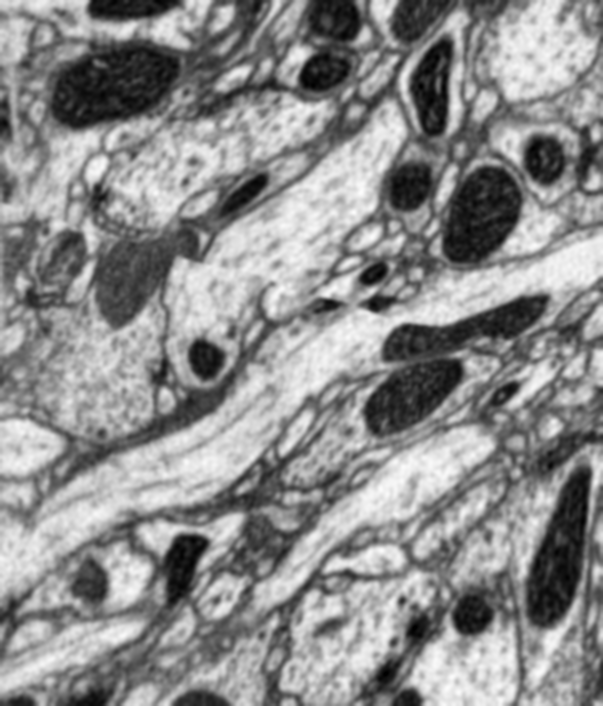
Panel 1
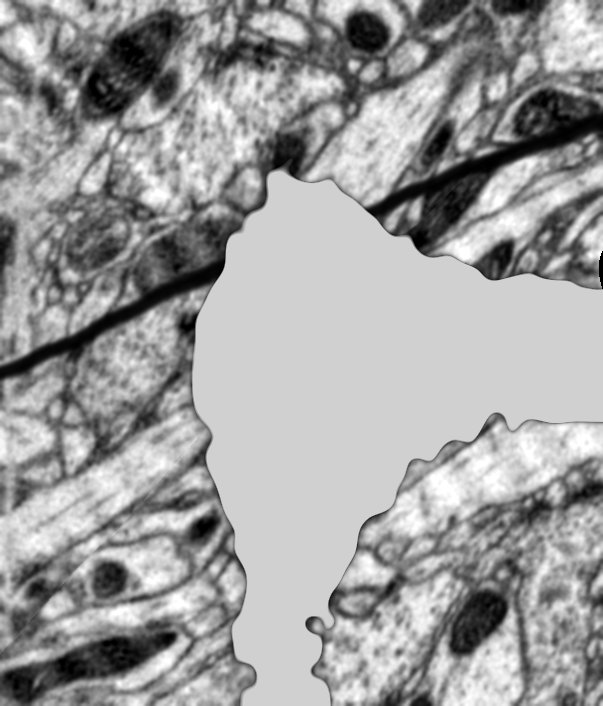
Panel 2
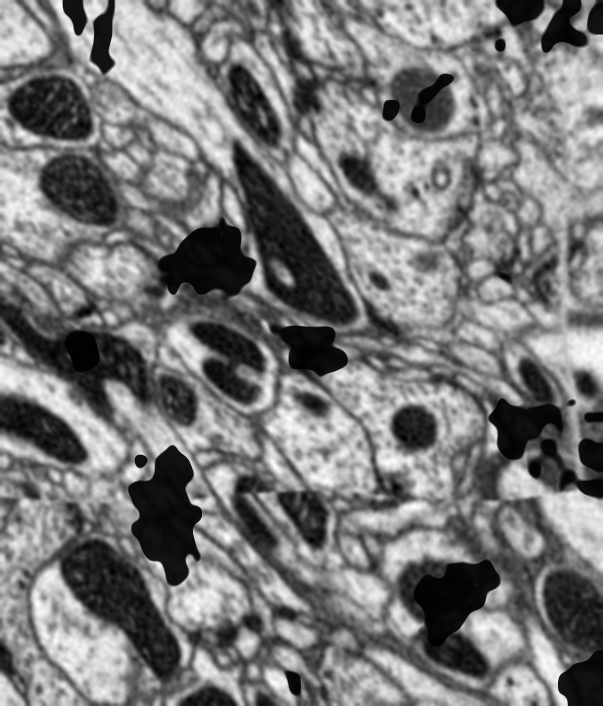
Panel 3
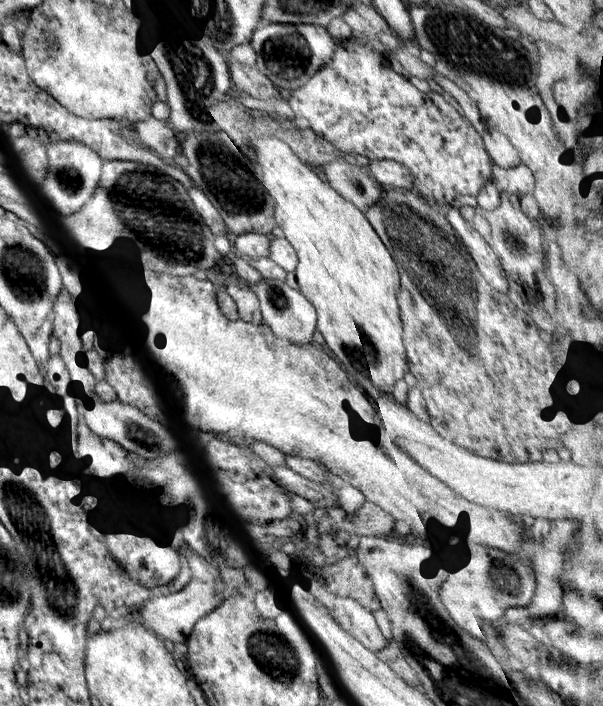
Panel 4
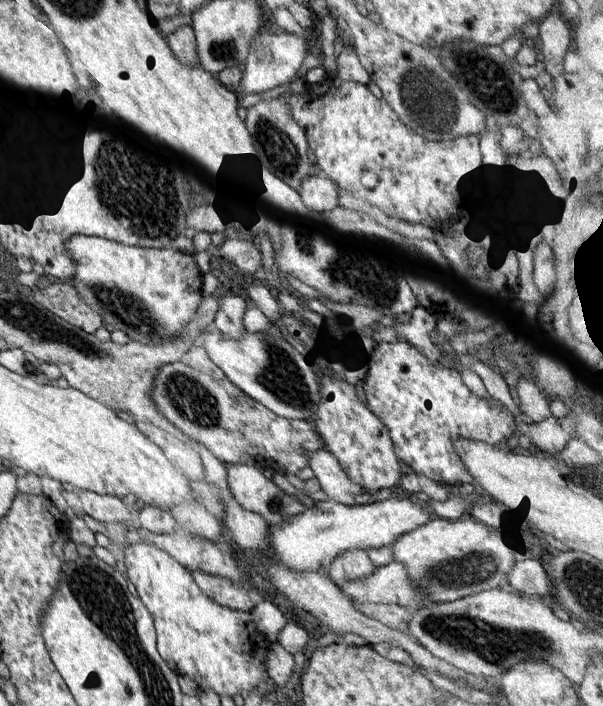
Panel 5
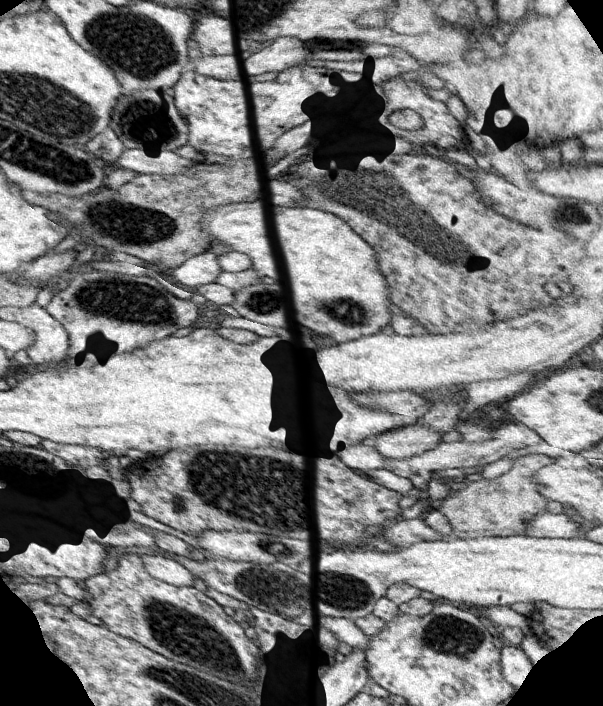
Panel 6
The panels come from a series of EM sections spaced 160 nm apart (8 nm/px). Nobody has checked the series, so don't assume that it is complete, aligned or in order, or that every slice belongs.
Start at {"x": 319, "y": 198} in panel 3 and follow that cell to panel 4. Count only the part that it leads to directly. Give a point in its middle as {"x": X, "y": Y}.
{"x": 390, "y": 175}

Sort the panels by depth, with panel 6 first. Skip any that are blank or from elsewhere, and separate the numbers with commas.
6, 4, 1, 2, 5, 3

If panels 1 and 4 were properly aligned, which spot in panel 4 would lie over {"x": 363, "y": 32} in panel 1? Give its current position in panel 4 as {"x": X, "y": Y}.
{"x": 248, "y": 14}

